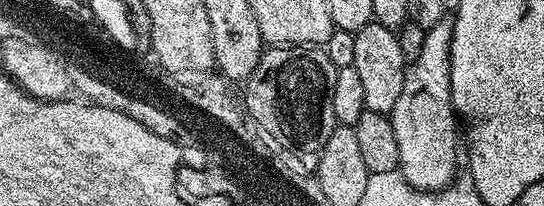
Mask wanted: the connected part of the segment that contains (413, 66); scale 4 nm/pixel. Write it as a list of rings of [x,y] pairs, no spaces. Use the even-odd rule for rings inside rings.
[[[444,17],[438,24],[427,27],[424,31],[424,39],[422,40],[422,52],[418,56],[418,60],[407,63],[404,71],[404,79],[402,80],[402,92],[398,96],[398,101],[394,103],[394,108],[390,115],[392,127],[394,128],[394,140],[398,140],[398,160],[400,161],[398,170],[403,178],[408,181],[416,190],[442,190],[445,186],[452,185],[457,177],[456,171],[456,122],[458,126],[458,118],[452,108],[452,89],[450,88],[450,44],[452,43],[452,18]]]

